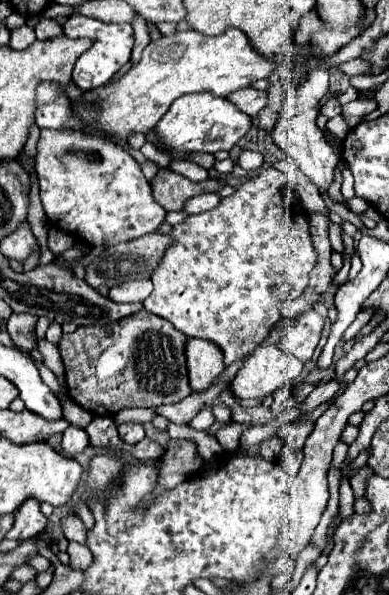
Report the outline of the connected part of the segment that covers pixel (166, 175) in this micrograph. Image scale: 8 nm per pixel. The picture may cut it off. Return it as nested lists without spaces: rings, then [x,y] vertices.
[[[159,170],[157,176],[151,180],[152,195],[167,212],[181,211],[189,198],[203,192],[217,192],[219,188],[221,184],[217,180],[191,182],[171,170]]]

